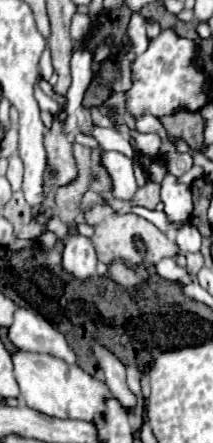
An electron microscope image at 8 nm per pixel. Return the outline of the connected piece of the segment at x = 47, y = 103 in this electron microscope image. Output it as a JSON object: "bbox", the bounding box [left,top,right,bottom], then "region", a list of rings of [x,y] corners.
{"bbox":[35,80,57,112],"region":[[[37,80],[37,84],[35,84],[35,100],[37,100],[37,104],[39,104],[41,110],[49,110],[49,112],[55,112],[55,110],[57,110],[57,102],[43,94],[43,90],[39,88],[39,80]]]}

